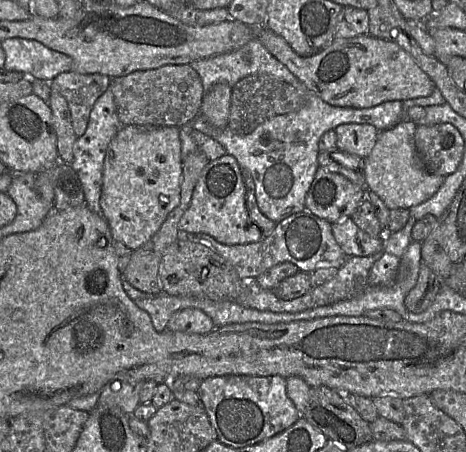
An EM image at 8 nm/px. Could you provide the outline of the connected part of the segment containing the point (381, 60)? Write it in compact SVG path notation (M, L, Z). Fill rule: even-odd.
M265 25L259 29L258 39L261 44L280 62L282 62L306 87L325 102L339 107L367 108L386 101L405 101L430 96L437 88L433 80L418 65L415 59L400 45L367 34L352 38L335 38L323 50L310 56L298 55L292 47L279 35Z

